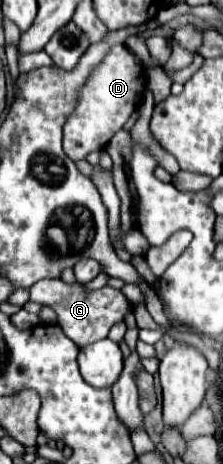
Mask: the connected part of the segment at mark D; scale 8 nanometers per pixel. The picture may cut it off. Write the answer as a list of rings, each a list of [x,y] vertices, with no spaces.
[[[124,44],[114,46],[110,50],[110,56],[106,56],[106,60],[94,70],[94,76],[90,76],[88,84],[82,88],[80,102],[64,126],[64,152],[68,154],[68,158],[76,162],[84,160],[90,152],[102,150],[110,142],[110,138],[128,122],[132,110],[138,108],[144,88],[144,68],[136,66],[134,56],[128,52],[128,48],[124,48]]]

